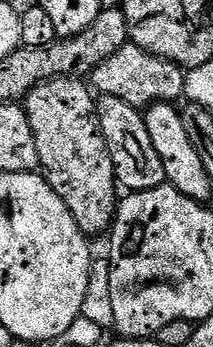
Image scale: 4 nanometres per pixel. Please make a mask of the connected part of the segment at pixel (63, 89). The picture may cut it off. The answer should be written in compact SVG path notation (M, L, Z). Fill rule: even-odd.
M66 76L60 78L52 78L47 82L39 83L32 91L26 94L23 98L23 105L27 112L27 120L31 120L31 128L35 132L37 137L37 147L39 148L39 160L41 161L41 170L44 177L47 179L50 186L53 187L53 191L60 196L62 200L67 204L67 208L75 216L77 223L79 224L81 231L87 236L94 236L93 234L101 234L112 227L116 217L117 208L119 205L119 183L117 181L117 173L113 167L113 161L109 155L109 146L105 142L105 133L101 130L101 115L99 113L99 98L95 93L92 85L88 81L80 82L77 76Z

